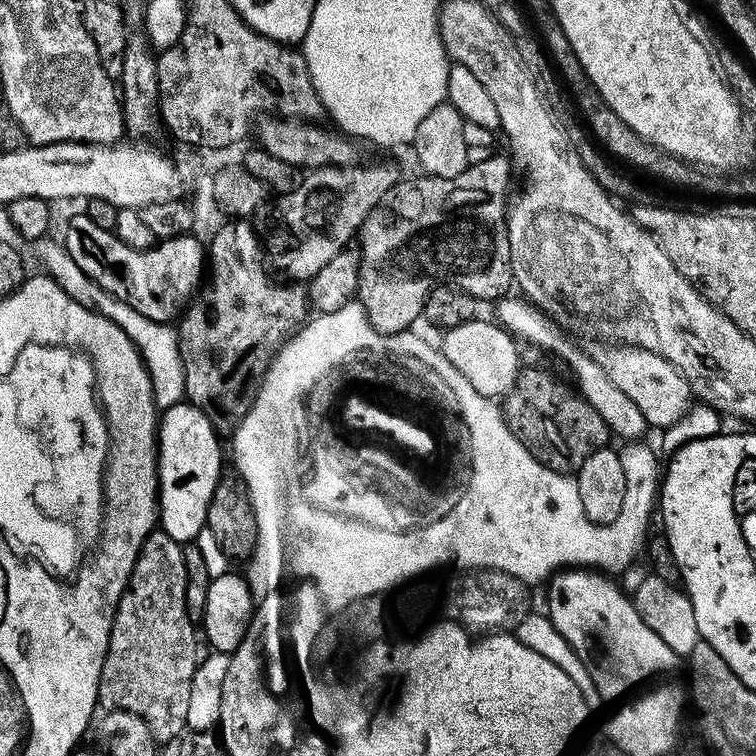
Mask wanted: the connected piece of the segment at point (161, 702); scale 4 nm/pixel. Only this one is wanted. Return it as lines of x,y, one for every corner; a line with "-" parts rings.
153,530
140,543
140,549
136,555
132,572
128,575
128,585
114,614
112,633
110,634
110,642
102,662
102,674
100,675
100,685
98,686
99,707
104,710
138,714
138,718
142,718
142,722
146,722
146,726
150,726
152,735
156,737
157,741
164,742
164,740
172,739
175,741
177,738
184,736
188,728
187,714
190,707
191,682
194,679
195,670
198,665
198,657
196,658
196,636
198,640
198,632
197,629
195,632
192,628
195,628
194,622
188,617
188,611
186,610
186,562
182,558
182,546
178,542
174,542
174,538
170,538
164,532

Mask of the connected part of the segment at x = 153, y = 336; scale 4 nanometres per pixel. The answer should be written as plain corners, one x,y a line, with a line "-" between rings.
45,238
35,245
36,256
40,259
40,264
45,273
51,276
52,281
74,302
82,306
93,309
105,316
110,322
114,322
130,338
133,348
140,352
144,359
144,370
152,383
152,396
160,406
171,406
181,403
184,396
184,371
180,361
180,351
176,341
177,329
171,323
159,324
157,320
146,318
138,314
126,302
122,302
117,296
111,296
102,286
98,286
82,270
78,270
78,262
70,258
63,243
52,241
52,238

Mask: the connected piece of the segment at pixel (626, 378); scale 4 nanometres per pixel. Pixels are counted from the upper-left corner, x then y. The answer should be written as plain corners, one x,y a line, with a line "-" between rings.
627,343
621,348
616,344
596,344
590,348
590,354
600,363
602,370
606,370
610,382
638,405
649,426
657,430
668,428
684,417
690,407
688,399
693,399
694,393
684,375
666,358
639,348
635,343

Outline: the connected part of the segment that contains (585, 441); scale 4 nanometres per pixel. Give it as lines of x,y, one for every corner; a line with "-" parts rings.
521,367
514,386
508,391
508,395
503,397
502,415
509,430
520,439
521,444
535,460
540,460
558,472
572,474
582,466
582,462
586,462
586,458
590,458
594,450
609,443
610,433
606,422
602,422
602,414
598,414
598,410
594,410
594,406
590,406
590,402
586,402
579,391
569,384
555,380
544,368

